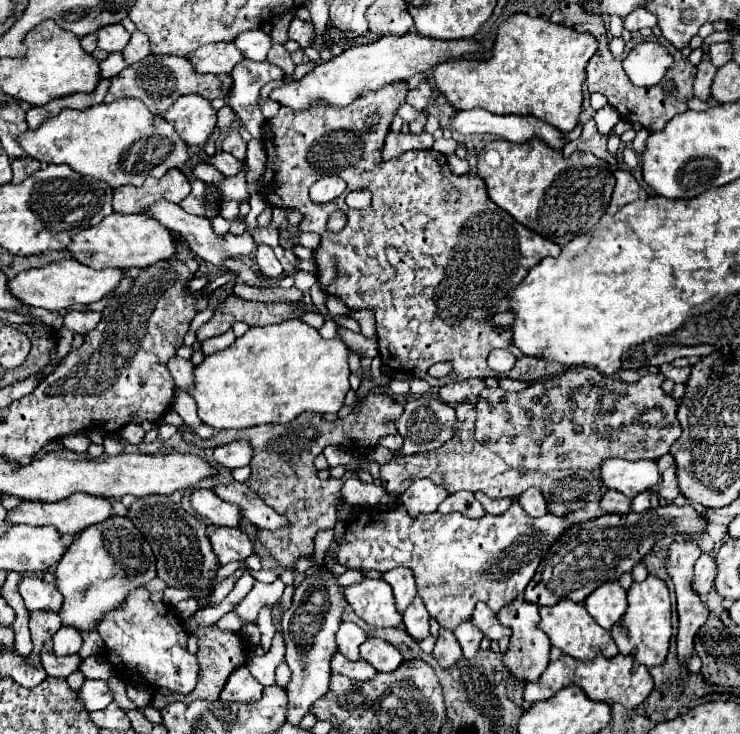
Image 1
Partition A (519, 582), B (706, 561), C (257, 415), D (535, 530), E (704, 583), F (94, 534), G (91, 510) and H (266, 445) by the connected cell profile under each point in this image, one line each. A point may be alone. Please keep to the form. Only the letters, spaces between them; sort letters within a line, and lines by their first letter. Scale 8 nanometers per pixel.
A D
B E
C
F
G
H

